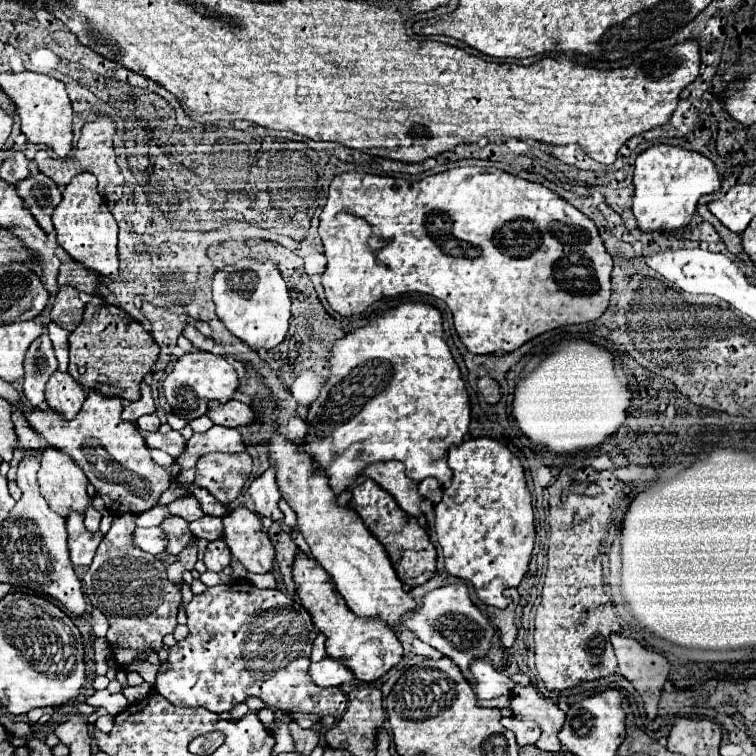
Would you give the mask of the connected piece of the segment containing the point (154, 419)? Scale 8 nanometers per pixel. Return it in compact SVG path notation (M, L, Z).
M155 413L143 415L143 417L137 419L137 427L139 427L141 431L145 431L145 433L147 433L147 431L157 431L159 425L161 425L161 421L159 421L159 417L157 417Z

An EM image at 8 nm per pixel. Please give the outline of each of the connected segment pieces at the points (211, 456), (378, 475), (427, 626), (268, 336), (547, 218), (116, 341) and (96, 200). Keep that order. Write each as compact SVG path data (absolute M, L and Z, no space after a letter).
M207 453L197 461L195 485L207 489L223 505L233 503L253 469L249 453Z
M387 461L379 465L369 465L363 471L363 475L367 479L373 479L387 493L391 493L403 511L407 511L411 517L421 519L423 511L421 511L421 497L417 493L417 483L407 479L403 463Z
M453 583L453 585L445 585L439 587L431 593L427 593L423 597L423 605L415 611L409 613L403 619L403 625L413 631L423 643L435 647L437 651L441 651L445 657L449 657L463 673L463 677L475 685L475 677L469 671L469 665L475 659L485 657L491 647L493 647L493 635L495 635L495 627L491 625L491 621L473 605L467 585L465 583Z
M241 259L217 271L213 277L213 303L217 305L217 317L223 325L253 351L271 351L287 337L291 299L281 273L271 261L259 263L255 259Z
M455 167L445 173L429 175L419 181L381 177L381 175L369 175L369 173L357 173L357 171L335 175L331 181L331 187L329 187L327 205L321 213L319 237L323 241L325 257L327 257L327 269L323 273L325 299L335 313L339 313L343 317L363 313L375 301L379 301L383 297L395 297L401 293L433 295L437 299L443 299L449 305L459 339L475 355L489 355L499 349L505 353L511 353L541 333L547 333L547 331L553 331L553 329L559 329L565 325L595 321L597 317L601 317L605 313L609 295L611 295L613 259L607 253L607 249L603 247L603 241L599 237L595 223L589 217L585 217L581 211L577 211L573 205L563 201L557 193L549 191L547 187L543 187L539 183L529 183L525 179L499 171L495 167Z
M105 305L85 307L83 321L69 335L69 347L69 373L85 391L99 391L105 397L127 401L139 401L139 383L159 357L159 345L137 321L125 313L107 313Z
M79 173L63 191L63 201L55 207L53 225L57 233L57 243L87 269L97 271L103 277L117 279L119 259L117 259L117 223L107 207L107 203L97 193L97 179L91 173Z

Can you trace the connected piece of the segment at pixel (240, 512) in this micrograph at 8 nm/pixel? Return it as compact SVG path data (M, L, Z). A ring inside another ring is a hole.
M237 507L231 515L223 517L225 525L225 543L231 549L231 555L243 563L251 573L269 573L273 571L275 547L263 533L261 519L251 513L247 507Z

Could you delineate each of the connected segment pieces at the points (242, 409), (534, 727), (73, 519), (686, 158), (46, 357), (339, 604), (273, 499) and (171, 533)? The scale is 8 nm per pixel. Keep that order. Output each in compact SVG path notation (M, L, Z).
M231 399L227 403L213 401L209 405L207 415L213 419L215 425L223 427L241 427L241 425L251 425L255 421L255 411L237 399Z
M503 717L501 723L503 723L505 729L509 729L509 731L515 733L517 745L521 745L521 747L523 745L533 745L539 739L539 735L541 735L539 725L531 723L531 721L519 721L515 717Z
M73 513L67 517L67 533L69 533L69 549L71 549L71 563L73 565L89 565L103 533L91 533L83 525L83 517L79 513Z
M653 145L635 159L635 195L633 215L641 231L675 231L685 227L701 195L721 189L721 179L715 165L701 153L673 145Z
M43 327L43 337L35 339L25 357L25 377L23 391L31 407L37 407L45 401L45 383L57 371L57 359L47 335L47 327Z
M297 553L297 559L293 563L293 579L297 585L301 605L311 615L315 627L327 637L325 641L327 657L341 661L347 669L351 669L355 679L359 679L361 683L373 683L401 661L403 647L395 633L387 627L387 623L379 619L363 619L351 613L343 597L335 589L333 579L325 573L325 569L321 569L321 565L315 559Z
M269 467L261 477L257 477L251 483L249 493L255 501L255 511L261 517L271 517L273 521L279 521L283 517L283 513L277 507L277 503L281 499L281 491L275 481L275 467Z
M169 517L161 523L161 527L167 533L167 539L169 539L167 553L171 553L171 555L179 555L189 545L189 541L193 539L189 523L181 517Z

